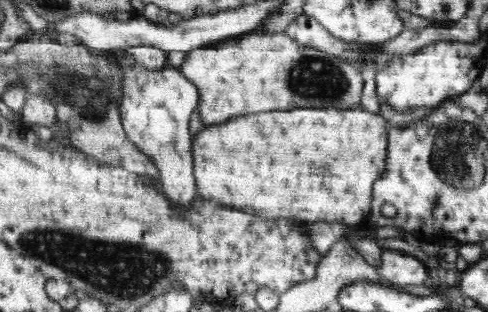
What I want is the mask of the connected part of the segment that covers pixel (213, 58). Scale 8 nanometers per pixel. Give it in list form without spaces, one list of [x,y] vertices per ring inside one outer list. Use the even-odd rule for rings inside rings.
[[[284,32],[250,34],[189,51],[177,69],[201,94],[195,108],[205,126],[258,111],[361,107],[363,80],[358,68],[334,55],[300,45]]]

